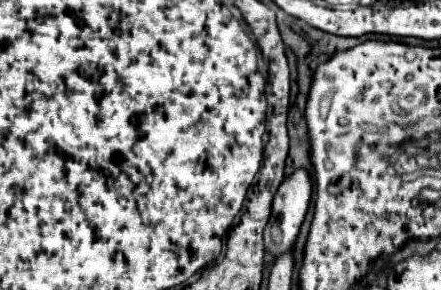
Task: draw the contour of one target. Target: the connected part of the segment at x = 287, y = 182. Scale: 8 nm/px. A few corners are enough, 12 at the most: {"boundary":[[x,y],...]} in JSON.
{"boundary":[[308,171],[280,185],[264,229],[264,251],[276,261],[292,249],[308,211]]}

